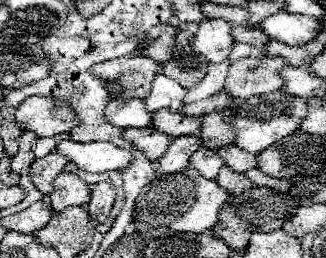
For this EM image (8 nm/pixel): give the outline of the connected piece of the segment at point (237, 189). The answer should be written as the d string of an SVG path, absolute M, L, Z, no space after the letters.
M227 167L221 169L221 173L215 179L219 185L223 185L223 189L229 189L231 195L241 195L243 191L249 191L253 185L245 179L245 175L239 175Z

